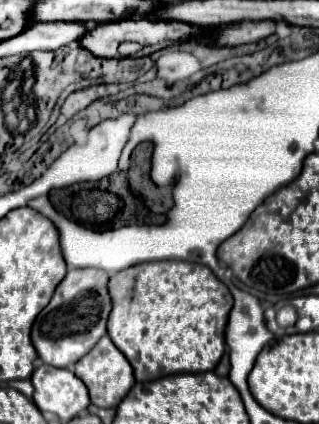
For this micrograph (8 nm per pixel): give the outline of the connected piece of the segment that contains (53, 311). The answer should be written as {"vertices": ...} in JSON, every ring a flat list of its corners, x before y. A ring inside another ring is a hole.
{"vertices":[[72,269,66,273,32,327,32,343,46,365,70,369,98,343,102,335,106,335,106,323,112,309,108,279,110,275,100,269]]}

